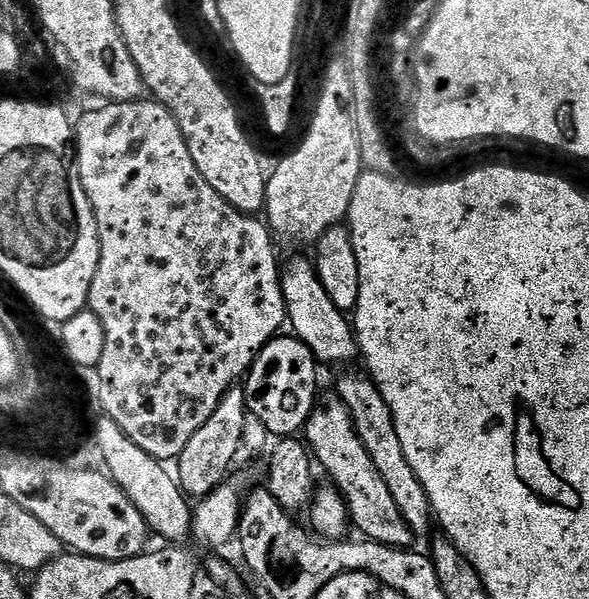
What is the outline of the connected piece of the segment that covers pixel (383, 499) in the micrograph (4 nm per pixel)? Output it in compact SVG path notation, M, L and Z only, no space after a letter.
M329 392L314 405L313 413L304 424L303 438L316 465L329 473L328 481L345 499L350 523L355 530L357 526L358 535L388 546L409 548L414 545L413 533L407 520L403 520L403 512L399 512L399 504L395 504L383 476L379 476L371 456L367 456L367 448L363 448L363 440L359 440L355 424L338 394Z

